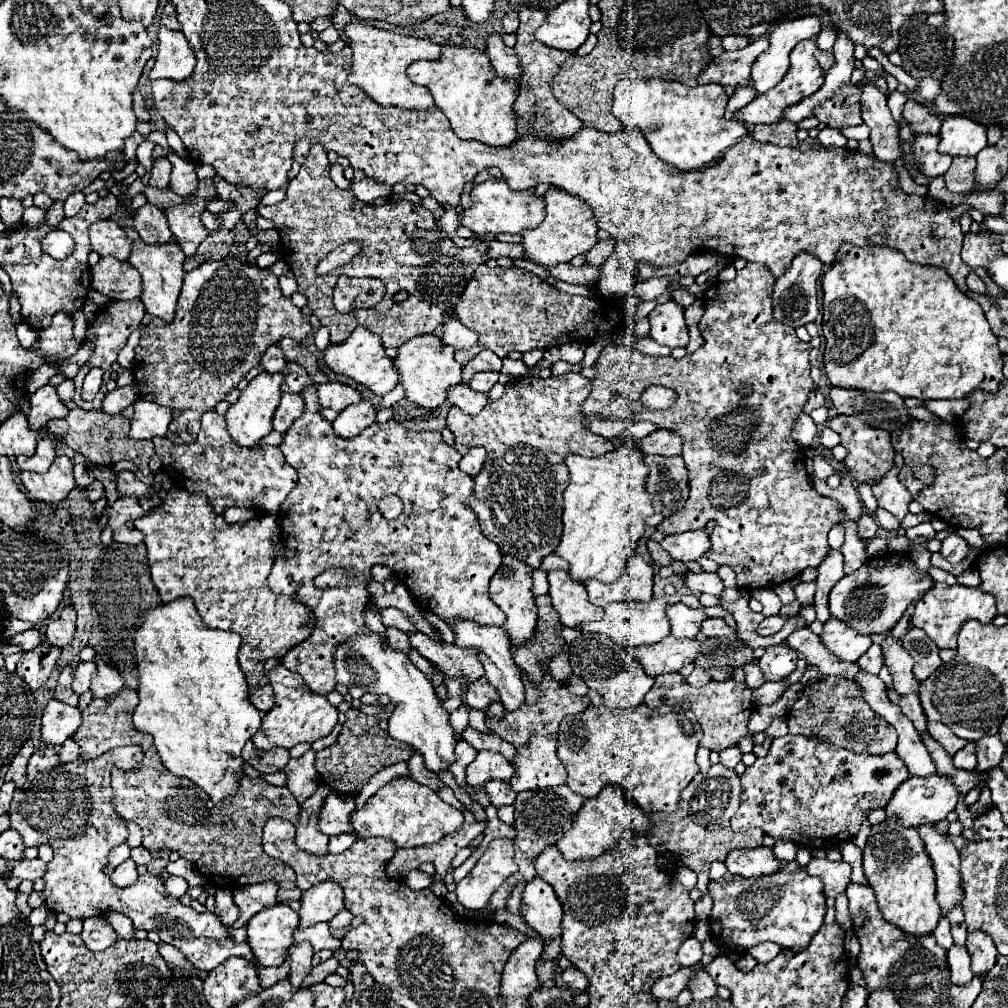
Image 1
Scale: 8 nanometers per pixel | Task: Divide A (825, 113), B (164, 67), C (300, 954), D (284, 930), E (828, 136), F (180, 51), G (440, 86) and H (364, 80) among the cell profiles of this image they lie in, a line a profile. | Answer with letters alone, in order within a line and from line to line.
A
B F
C
D
E
G
H

